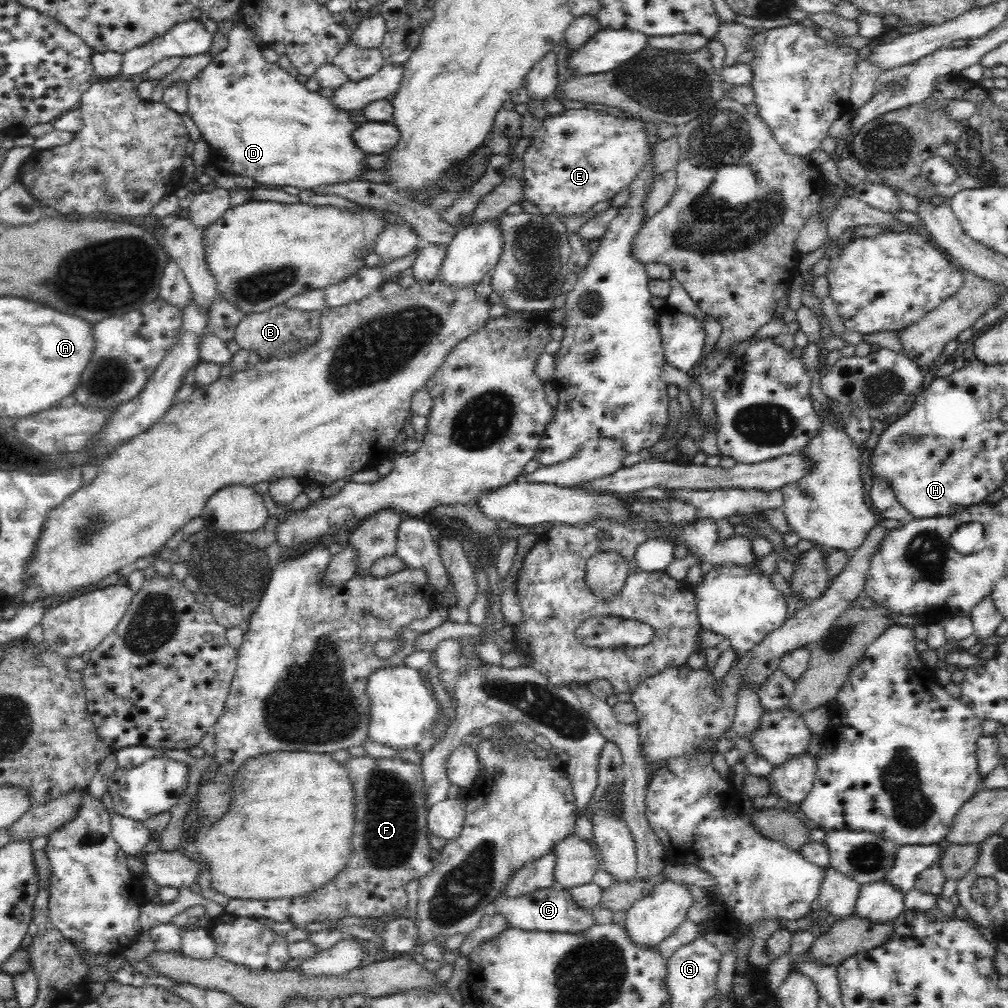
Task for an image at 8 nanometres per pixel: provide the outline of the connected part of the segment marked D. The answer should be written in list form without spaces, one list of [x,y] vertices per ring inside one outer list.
[[[240,22],[227,33],[230,37],[228,46],[219,54],[212,56],[210,64],[206,65],[196,77],[188,81],[188,104],[185,114],[187,114],[196,124],[202,140],[208,143],[210,150],[209,162],[219,168],[223,174],[238,175],[253,179],[260,186],[296,186],[300,190],[318,189],[321,187],[333,186],[337,183],[351,183],[360,181],[360,172],[366,172],[362,162],[366,154],[360,148],[353,144],[352,132],[356,128],[356,122],[352,116],[348,116],[345,110],[338,109],[332,100],[324,98],[318,91],[309,91],[306,85],[302,85],[294,76],[287,73],[287,69],[281,68],[276,62],[268,62],[262,55],[262,48],[255,46],[251,42],[251,35],[246,27]]]

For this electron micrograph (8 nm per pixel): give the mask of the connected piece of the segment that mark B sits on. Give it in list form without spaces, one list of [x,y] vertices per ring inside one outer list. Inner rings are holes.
[[[285,304],[273,306],[259,313],[245,314],[236,324],[233,339],[242,350],[252,350],[260,356],[260,361],[274,359],[274,356],[286,356],[286,352],[294,352],[294,348],[302,348],[302,344],[310,344],[314,336],[318,336],[318,324],[321,311],[302,311],[288,308]]]

